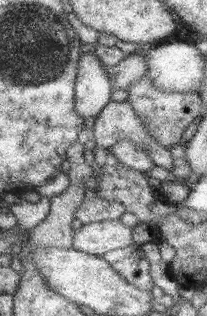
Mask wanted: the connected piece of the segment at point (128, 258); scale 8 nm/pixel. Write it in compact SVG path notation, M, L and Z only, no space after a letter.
M133 244L126 249L116 249L103 255L107 262L134 287L152 293L154 281L150 275L150 261L140 246Z

